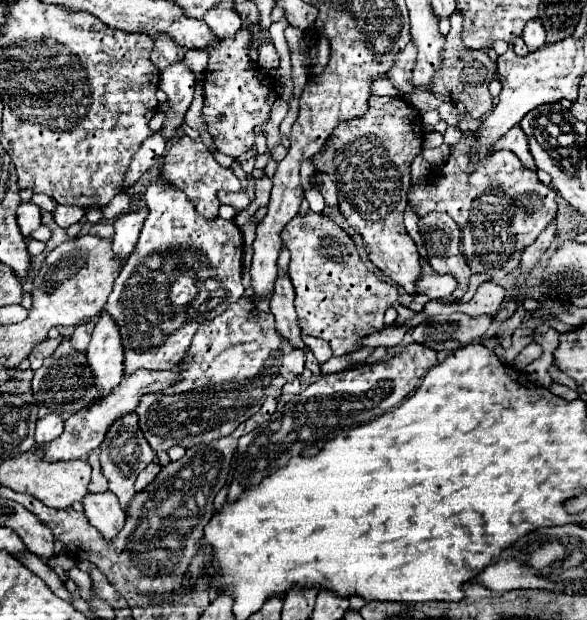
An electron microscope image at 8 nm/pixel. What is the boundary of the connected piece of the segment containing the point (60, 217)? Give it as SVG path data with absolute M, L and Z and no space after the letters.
M56 205L56 211L52 213L56 225L68 229L70 225L78 223L84 217L84 209L80 207L68 207L68 205Z

